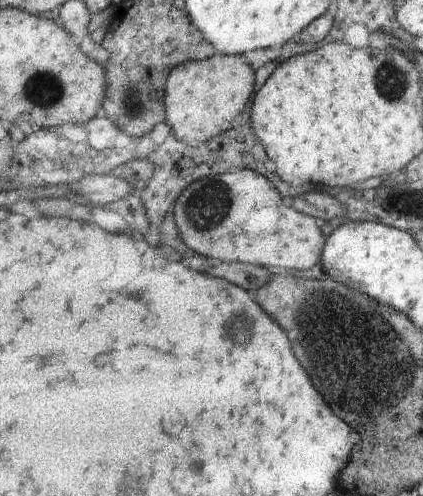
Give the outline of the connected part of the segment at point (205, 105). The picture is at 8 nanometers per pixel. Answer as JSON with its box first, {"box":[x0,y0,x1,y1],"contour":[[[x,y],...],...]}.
{"box":[164,54,254,147],"contour":[[[214,54],[202,61],[182,62],[180,66],[170,70],[165,79],[165,118],[164,123],[170,127],[172,137],[186,145],[194,147],[199,143],[206,143],[208,138],[224,133],[230,129],[230,122],[244,109],[250,93],[254,87],[254,72],[250,68],[249,60],[243,55]]]}

